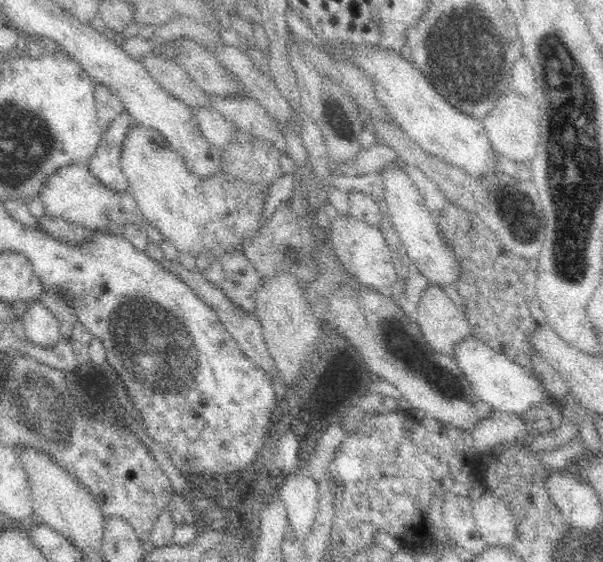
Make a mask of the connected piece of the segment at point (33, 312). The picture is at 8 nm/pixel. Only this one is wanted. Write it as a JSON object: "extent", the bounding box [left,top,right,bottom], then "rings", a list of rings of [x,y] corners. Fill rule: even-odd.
{"extent":[18,299,63,348],"rings":[[[32,299],[30,308],[20,318],[18,328],[22,337],[40,348],[52,348],[63,338],[56,317],[35,299]]]}

